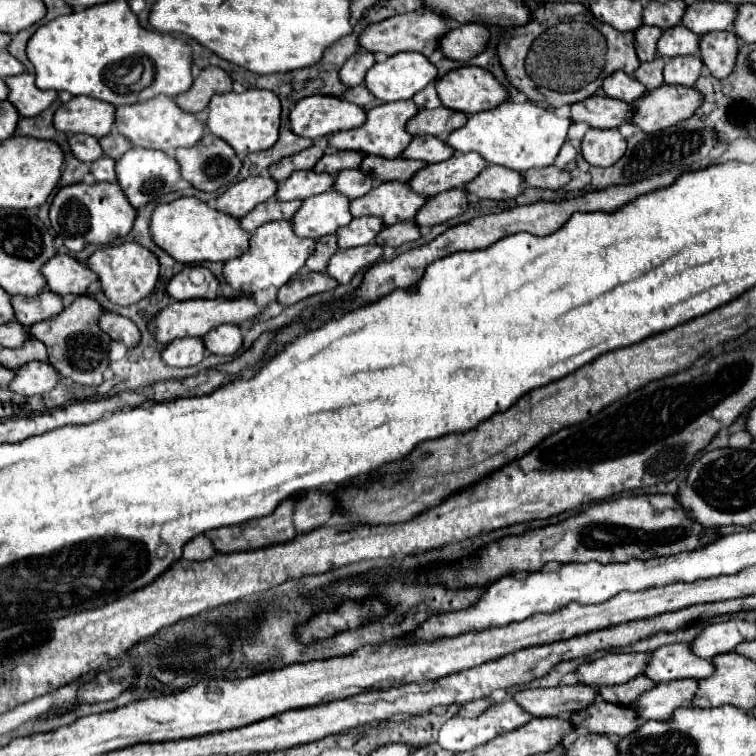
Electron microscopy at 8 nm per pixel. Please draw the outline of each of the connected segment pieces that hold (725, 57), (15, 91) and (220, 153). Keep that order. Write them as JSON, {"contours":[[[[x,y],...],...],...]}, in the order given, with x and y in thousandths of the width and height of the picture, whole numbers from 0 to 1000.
{"contours":[[[[942,41],[926,52],[926,75],[950,104],[963,102],[974,89],[976,49],[971,41]]],[[[29,97],[29,99],[21,99],[21,102],[11,102],[5,107],[13,118],[11,134],[21,139],[21,144],[29,155],[42,155],[42,152],[56,149],[77,128],[74,120],[50,118],[48,110],[45,110],[48,104],[45,104],[42,97]]],[[[278,173],[257,194],[241,197],[235,208],[241,234],[265,253],[286,253],[307,245],[320,221],[312,200]]]]}

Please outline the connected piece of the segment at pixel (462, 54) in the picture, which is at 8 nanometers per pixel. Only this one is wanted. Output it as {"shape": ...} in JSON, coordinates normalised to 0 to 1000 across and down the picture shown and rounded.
{"shape":[[[638,30],[603,33],[587,52],[582,52],[582,65],[593,78],[622,81],[635,73],[648,54],[648,38]]]}

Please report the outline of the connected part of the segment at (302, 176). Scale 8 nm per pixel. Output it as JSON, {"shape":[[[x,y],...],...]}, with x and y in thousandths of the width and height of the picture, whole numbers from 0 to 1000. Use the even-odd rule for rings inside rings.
{"shape":[[[413,224],[392,226],[384,231],[381,239],[376,239],[368,247],[365,263],[370,263],[370,266],[407,263],[413,258],[423,258],[423,255],[437,253],[439,245],[442,245],[442,231],[437,231],[437,229],[418,229]]]}

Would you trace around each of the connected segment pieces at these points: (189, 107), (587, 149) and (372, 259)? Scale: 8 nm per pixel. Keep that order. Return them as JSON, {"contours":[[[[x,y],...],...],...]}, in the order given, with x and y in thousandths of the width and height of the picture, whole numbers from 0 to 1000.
{"contours":[[[[272,89],[246,123],[233,126],[233,136],[249,149],[265,149],[286,123],[302,120],[307,120],[304,99],[291,89]]],[[[780,171],[770,184],[770,205],[780,218],[804,221],[828,202],[828,184],[817,171]]],[[[497,321],[468,327],[468,329],[450,329],[434,348],[434,364],[439,364],[447,374],[463,374],[466,366],[500,348],[505,340],[505,327]]]]}

